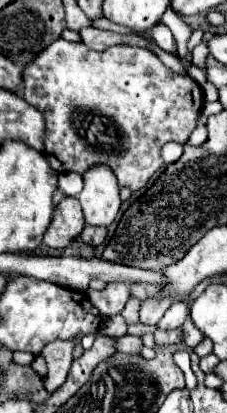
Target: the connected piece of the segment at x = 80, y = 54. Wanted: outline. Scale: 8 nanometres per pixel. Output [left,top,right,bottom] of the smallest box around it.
[23,38,203,192]

